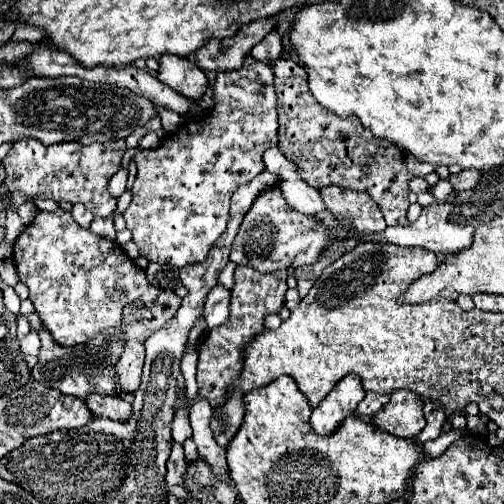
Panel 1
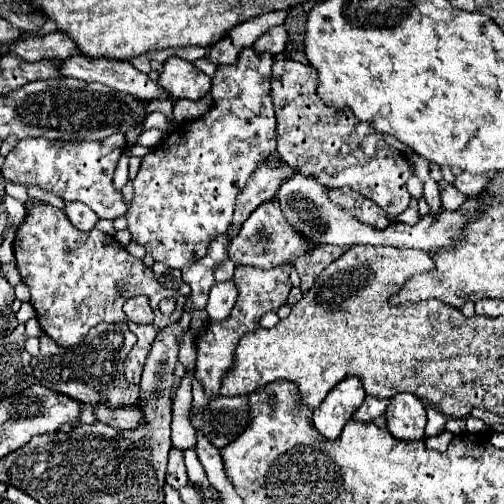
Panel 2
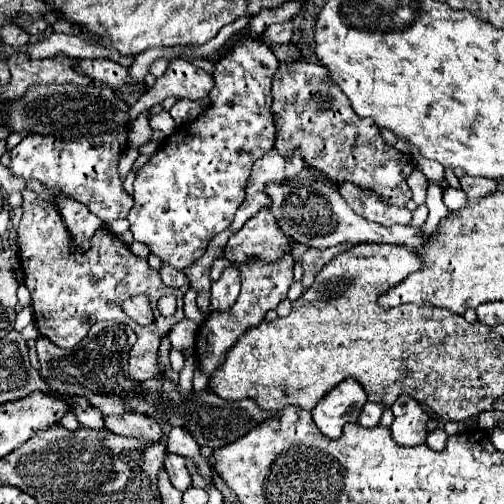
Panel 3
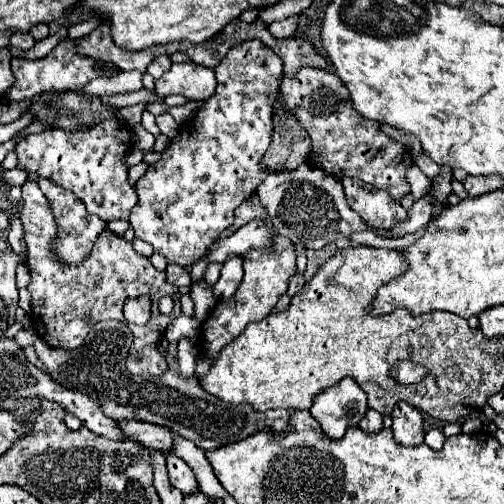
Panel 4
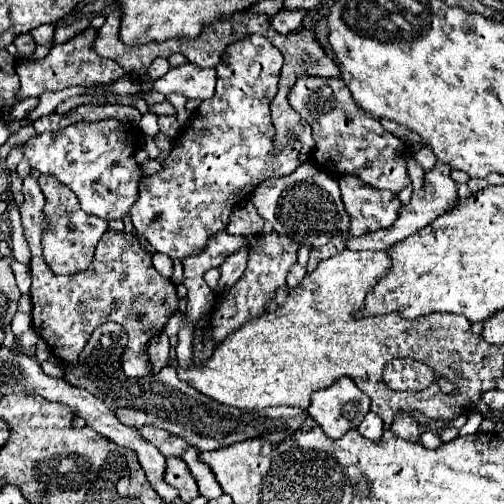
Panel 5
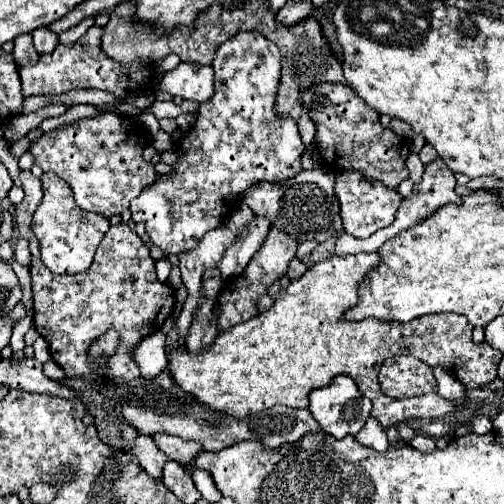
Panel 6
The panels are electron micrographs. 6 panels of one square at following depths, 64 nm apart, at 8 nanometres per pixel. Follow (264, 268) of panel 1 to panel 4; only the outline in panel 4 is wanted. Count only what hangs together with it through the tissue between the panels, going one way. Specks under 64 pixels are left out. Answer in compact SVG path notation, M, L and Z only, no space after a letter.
M252 220L244 228L236 230L232 236L218 240L206 260L208 262L226 262L230 256L244 256L252 248L272 248L272 232L260 220Z

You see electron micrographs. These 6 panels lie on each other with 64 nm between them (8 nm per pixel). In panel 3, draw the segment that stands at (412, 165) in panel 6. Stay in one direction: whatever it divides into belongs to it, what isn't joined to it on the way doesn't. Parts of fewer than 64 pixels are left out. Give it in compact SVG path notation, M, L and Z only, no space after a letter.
M414 168L412 170L412 174L408 176L408 186L410 186L410 190L412 190L412 194L414 194L414 202L416 204L422 204L424 200L426 200L426 188L428 188L428 180L426 180L426 176L418 170L418 168Z

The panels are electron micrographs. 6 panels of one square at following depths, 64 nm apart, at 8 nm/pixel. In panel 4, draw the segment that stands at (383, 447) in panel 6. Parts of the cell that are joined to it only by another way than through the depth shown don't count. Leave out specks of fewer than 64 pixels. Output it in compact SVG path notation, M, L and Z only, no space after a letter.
M368 410L366 416L362 418L360 422L360 428L368 434L376 434L382 430L382 414L380 412L374 412L374 410Z

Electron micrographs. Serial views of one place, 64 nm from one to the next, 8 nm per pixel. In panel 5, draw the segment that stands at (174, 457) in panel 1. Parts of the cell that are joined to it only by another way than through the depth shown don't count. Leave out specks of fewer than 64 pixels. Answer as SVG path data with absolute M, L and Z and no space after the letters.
M166 458L164 480L168 484L172 484L172 488L178 490L182 502L190 502L198 496L198 486L196 486L196 482L194 482L194 478L182 458Z

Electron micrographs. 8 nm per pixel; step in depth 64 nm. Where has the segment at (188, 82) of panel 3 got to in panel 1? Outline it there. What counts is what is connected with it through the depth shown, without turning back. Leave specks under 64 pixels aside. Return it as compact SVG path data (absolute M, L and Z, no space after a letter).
M162 54L158 80L188 100L200 100L208 88L208 78L196 62L174 54Z

